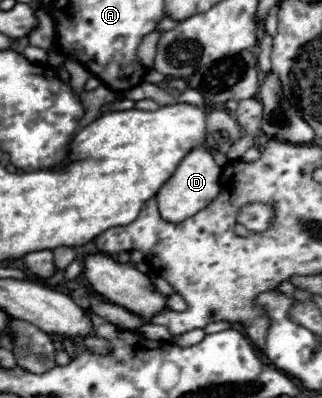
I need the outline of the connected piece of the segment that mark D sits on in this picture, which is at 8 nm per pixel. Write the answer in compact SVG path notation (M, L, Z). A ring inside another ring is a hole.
M206 147L192 149L156 195L160 217L168 223L180 223L208 207L220 193L220 173L222 169L214 163L212 153Z

